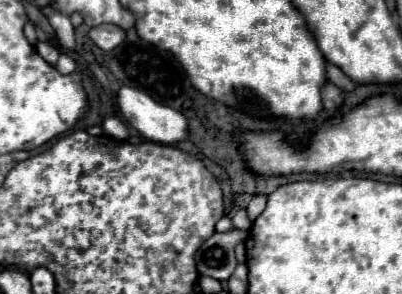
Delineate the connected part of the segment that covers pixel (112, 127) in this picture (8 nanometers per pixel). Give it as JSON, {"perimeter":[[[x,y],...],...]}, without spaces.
{"perimeter":[[[115,115],[103,117],[101,127],[103,127],[103,133],[105,133],[105,135],[109,135],[109,137],[113,137],[113,139],[117,139],[117,141],[123,141],[123,139],[129,137],[125,123],[123,123],[121,119],[117,119]]]}

